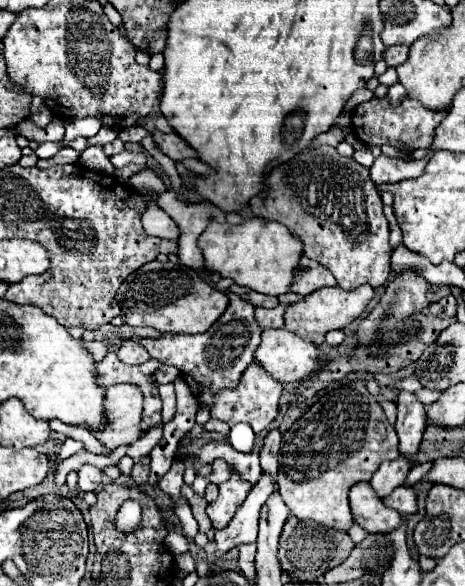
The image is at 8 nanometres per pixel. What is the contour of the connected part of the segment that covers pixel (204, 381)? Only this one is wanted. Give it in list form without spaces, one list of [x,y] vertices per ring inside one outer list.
[[[224,290],[230,298],[226,312],[208,328],[204,334],[198,336],[184,336],[184,334],[162,334],[158,340],[144,338],[144,348],[150,352],[152,358],[160,360],[162,364],[172,364],[180,370],[182,378],[198,398],[202,406],[212,406],[212,394],[220,388],[234,388],[242,372],[254,360],[256,346],[260,344],[262,328],[256,324],[254,306],[246,300],[240,300],[230,290]]]

